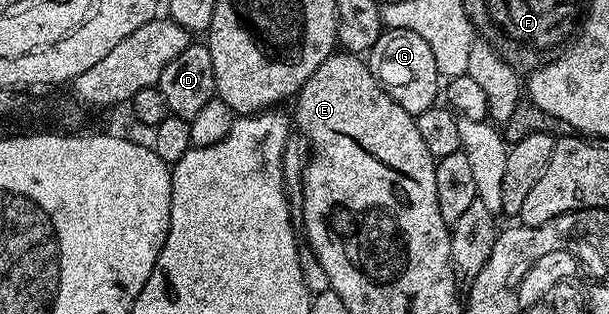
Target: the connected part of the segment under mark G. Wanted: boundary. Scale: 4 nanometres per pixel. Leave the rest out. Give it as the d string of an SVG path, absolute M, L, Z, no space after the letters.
M405 29L384 30L370 50L369 63L372 74L389 98L410 116L420 116L425 110L436 107L438 100L435 99L441 96L441 77L433 51L420 35Z

